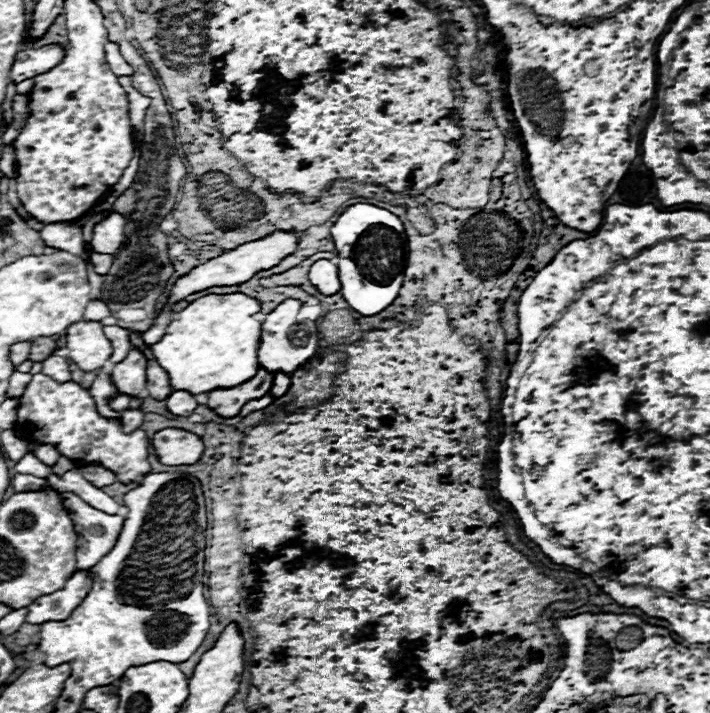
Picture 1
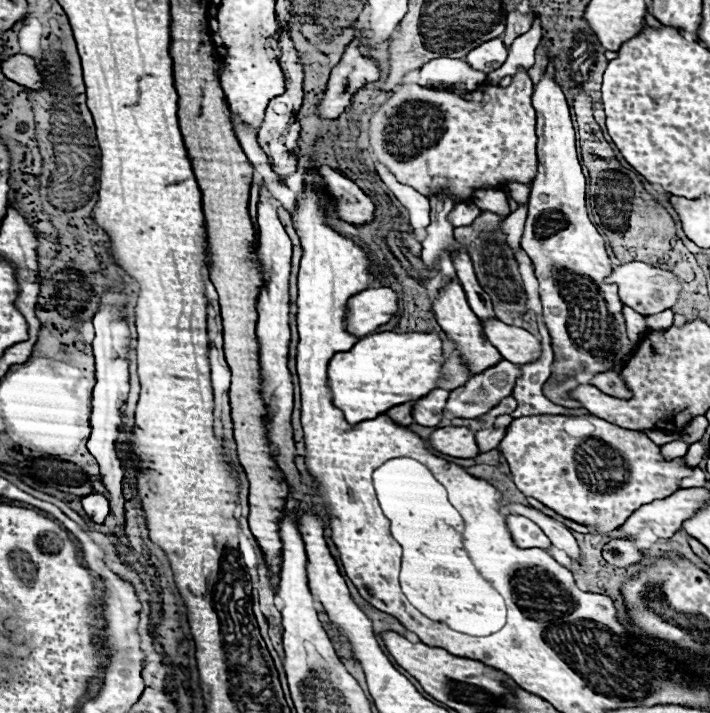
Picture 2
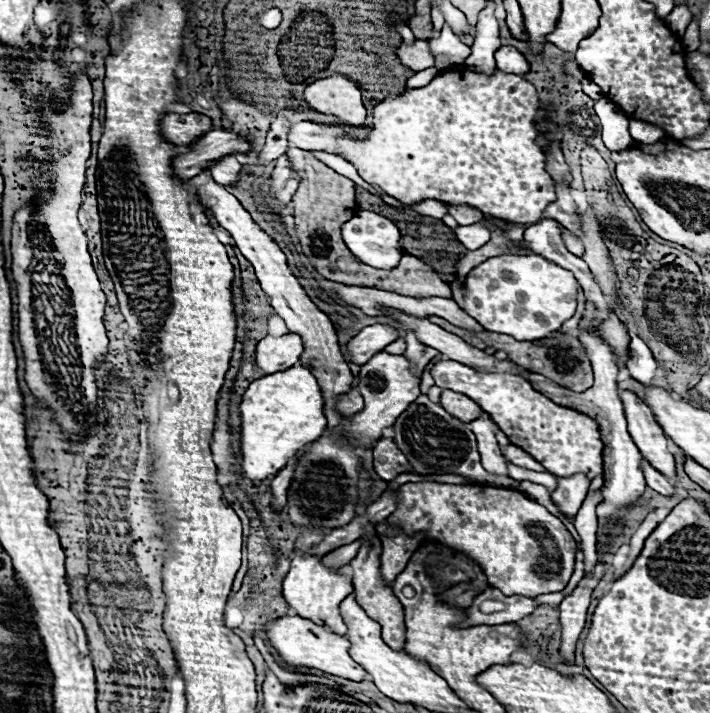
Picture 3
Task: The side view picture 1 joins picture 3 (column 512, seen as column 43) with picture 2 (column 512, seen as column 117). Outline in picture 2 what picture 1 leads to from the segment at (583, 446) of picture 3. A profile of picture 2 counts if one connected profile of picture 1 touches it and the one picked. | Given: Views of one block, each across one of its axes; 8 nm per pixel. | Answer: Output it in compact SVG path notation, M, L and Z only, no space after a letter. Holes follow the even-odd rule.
M520 416L512 420L498 448L522 494L598 532L620 528L634 510L668 498L680 488L680 480L692 474L682 458L664 460L644 432L620 428L596 416Z

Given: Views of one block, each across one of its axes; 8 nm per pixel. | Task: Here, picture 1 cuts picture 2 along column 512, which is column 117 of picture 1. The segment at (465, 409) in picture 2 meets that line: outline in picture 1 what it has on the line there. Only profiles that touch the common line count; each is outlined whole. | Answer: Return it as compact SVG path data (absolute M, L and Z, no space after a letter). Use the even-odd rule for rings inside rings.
M132 348L132 352L126 356L126 360L118 362L112 368L112 380L118 388L118 392L126 394L126 396L144 394L146 368L148 368L148 358L138 348Z

